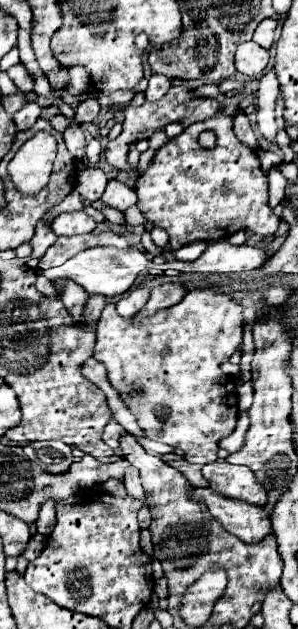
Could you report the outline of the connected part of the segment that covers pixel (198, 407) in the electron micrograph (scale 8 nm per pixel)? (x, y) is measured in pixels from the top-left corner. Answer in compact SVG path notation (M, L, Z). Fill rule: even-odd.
M209 288L191 290L179 304L147 318L121 318L115 304L107 304L97 322L97 344L93 358L105 364L111 386L119 392L125 406L137 418L147 438L181 448L185 452L185 460L191 464L209 464L217 460L217 442L233 432L239 416L237 384L231 380L231 376L225 376L219 366L229 360L235 348L241 346L241 326L243 306L231 296L213 292Z

